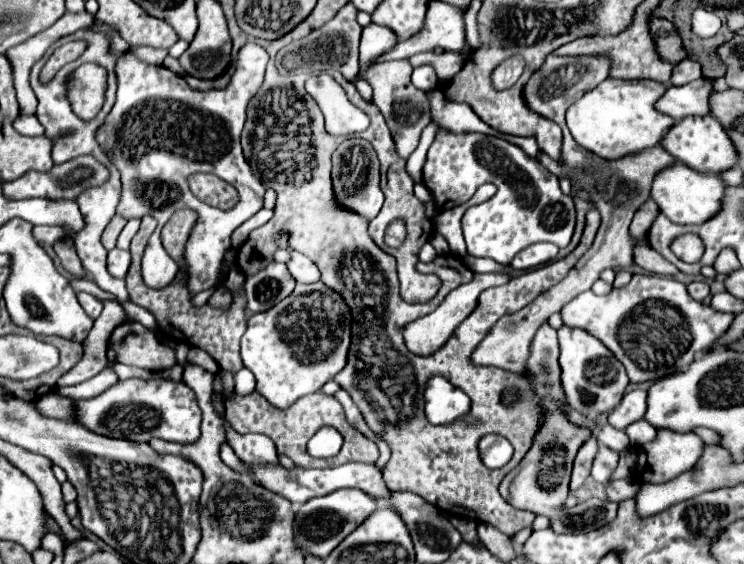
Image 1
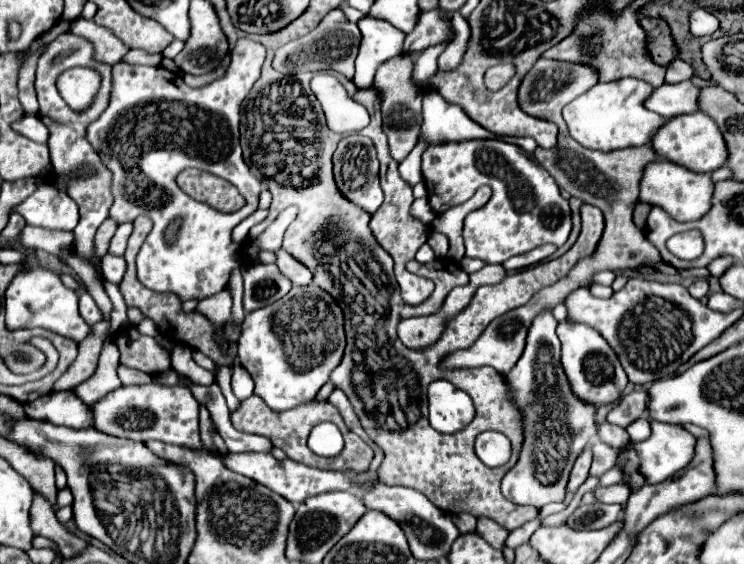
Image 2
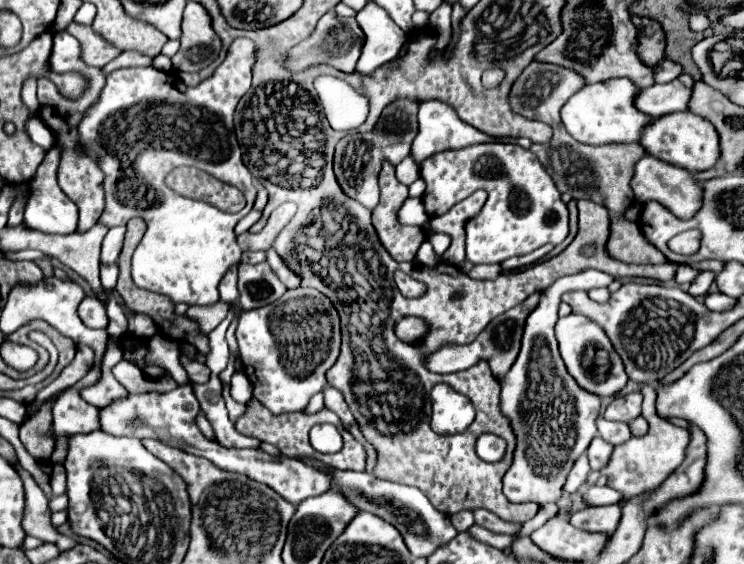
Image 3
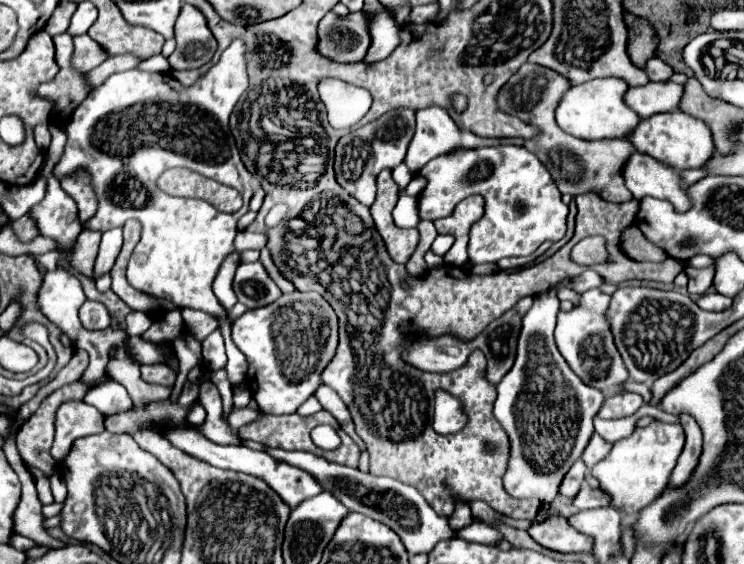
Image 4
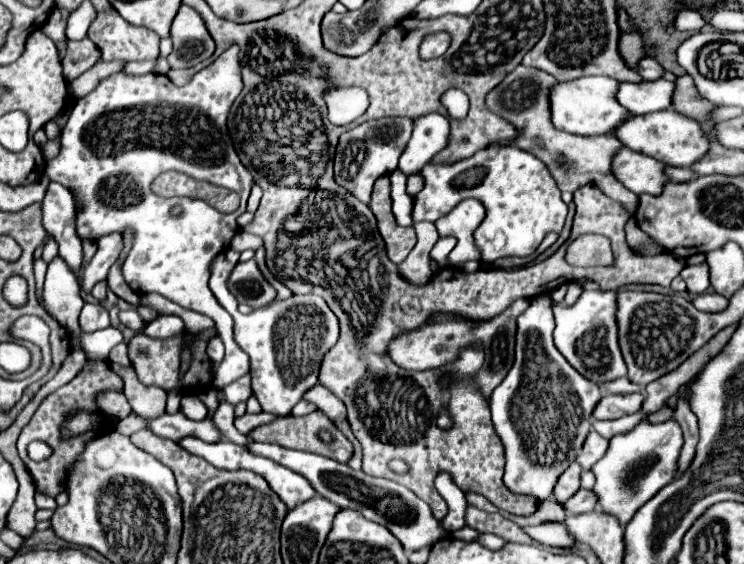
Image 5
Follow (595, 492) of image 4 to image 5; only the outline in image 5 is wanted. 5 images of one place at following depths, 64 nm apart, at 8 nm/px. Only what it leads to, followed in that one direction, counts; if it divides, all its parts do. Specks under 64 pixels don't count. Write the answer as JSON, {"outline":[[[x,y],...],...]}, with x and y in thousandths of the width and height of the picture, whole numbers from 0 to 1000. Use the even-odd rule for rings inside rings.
{"outline":[[[777,869],[766,887],[761,887],[755,894],[761,911],[785,911],[785,908],[796,908],[801,901],[801,879],[793,869]]]}

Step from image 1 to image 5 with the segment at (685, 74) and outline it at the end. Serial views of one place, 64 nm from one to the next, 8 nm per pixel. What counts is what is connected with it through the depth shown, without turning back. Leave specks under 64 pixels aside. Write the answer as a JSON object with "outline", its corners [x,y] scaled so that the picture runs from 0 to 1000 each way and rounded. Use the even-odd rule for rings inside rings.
{"outline":[[[871,99],[863,103],[852,124],[855,124],[866,142],[882,142],[882,138],[887,138],[887,131],[892,128],[890,117],[887,117],[879,103],[871,103]]]}

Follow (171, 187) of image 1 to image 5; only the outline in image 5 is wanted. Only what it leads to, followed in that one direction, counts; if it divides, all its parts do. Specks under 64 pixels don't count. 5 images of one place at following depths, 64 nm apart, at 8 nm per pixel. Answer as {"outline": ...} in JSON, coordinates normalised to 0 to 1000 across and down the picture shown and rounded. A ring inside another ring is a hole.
{"outline":[[[309,82],[298,92],[282,117],[272,121],[261,131],[255,149],[239,156],[223,135],[215,131],[194,131],[194,135],[169,135],[151,131],[116,167],[102,177],[102,188],[94,199],[91,220],[83,230],[83,262],[75,280],[62,291],[62,312],[83,330],[89,330],[102,358],[102,415],[108,426],[129,426],[148,411],[169,411],[177,408],[177,440],[164,468],[164,486],[172,507],[183,521],[210,518],[223,525],[226,532],[242,539],[245,546],[269,553],[282,560],[290,574],[293,596],[304,613],[301,638],[290,649],[288,684],[298,688],[312,674],[328,667],[336,656],[333,628],[315,603],[315,571],[312,560],[293,539],[288,521],[280,511],[282,493],[282,461],[298,447],[312,418],[320,411],[317,383],[331,372],[331,355],[339,333],[339,309],[323,287],[315,255],[304,230],[306,191],[315,174],[325,163],[323,138],[323,110],[320,110],[320,82]],[[199,252],[212,252],[212,262],[202,262]],[[223,301],[237,301],[253,309],[263,319],[277,319],[288,330],[298,330],[323,344],[323,369],[312,379],[298,379],[290,369],[280,365],[266,351],[215,351],[204,344],[202,323]],[[231,365],[245,365],[245,379],[239,387],[228,383]]]}

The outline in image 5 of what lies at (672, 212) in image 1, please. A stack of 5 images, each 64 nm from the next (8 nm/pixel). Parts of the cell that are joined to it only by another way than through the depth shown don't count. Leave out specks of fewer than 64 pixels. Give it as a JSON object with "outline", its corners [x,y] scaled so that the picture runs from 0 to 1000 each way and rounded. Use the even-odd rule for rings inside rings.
{"outline":[[[833,262],[823,277],[823,309],[852,344],[887,344],[895,323],[887,287],[844,262]]]}

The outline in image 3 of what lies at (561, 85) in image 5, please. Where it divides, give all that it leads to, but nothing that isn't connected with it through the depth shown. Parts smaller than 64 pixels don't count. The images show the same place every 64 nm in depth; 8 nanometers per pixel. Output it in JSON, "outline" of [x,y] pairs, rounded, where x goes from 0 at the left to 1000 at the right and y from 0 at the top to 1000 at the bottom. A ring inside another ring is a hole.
{"outline":[[[823,138],[804,149],[788,149],[755,188],[753,209],[758,227],[785,255],[820,255],[820,252],[858,252],[874,206],[866,206],[852,188],[858,156],[844,138]]]}

